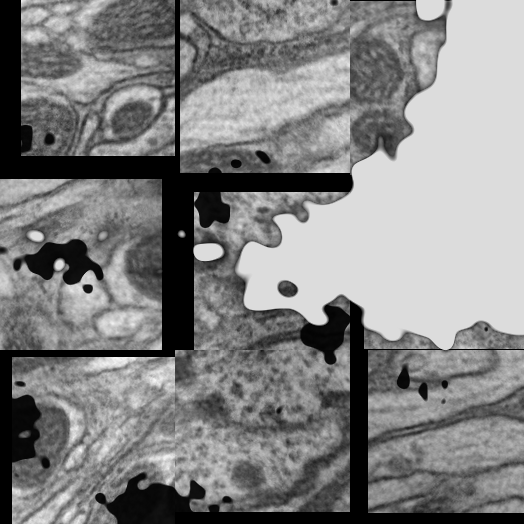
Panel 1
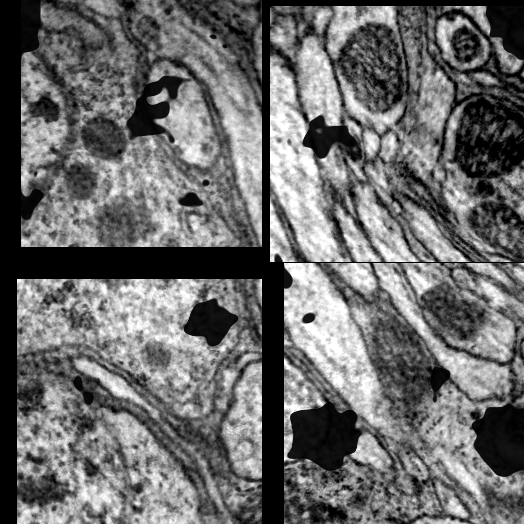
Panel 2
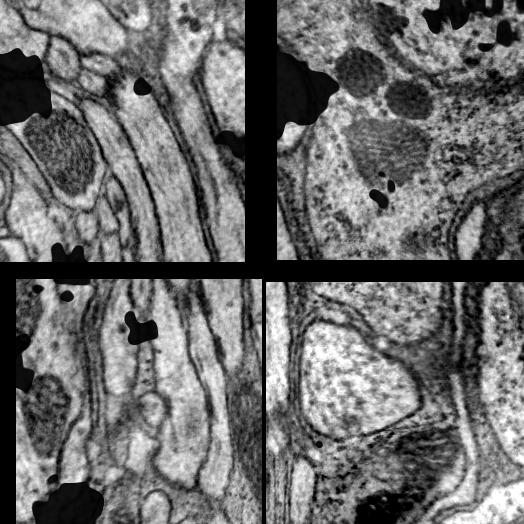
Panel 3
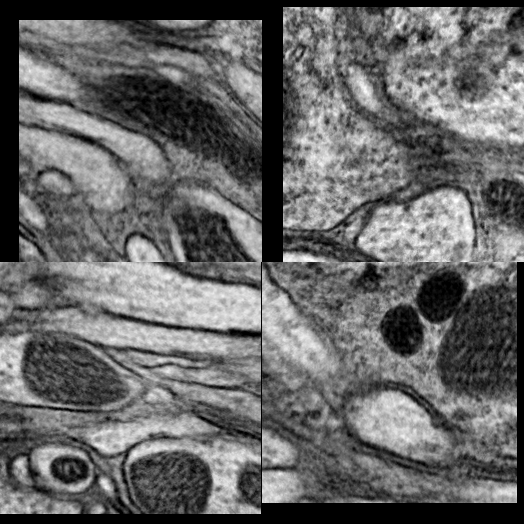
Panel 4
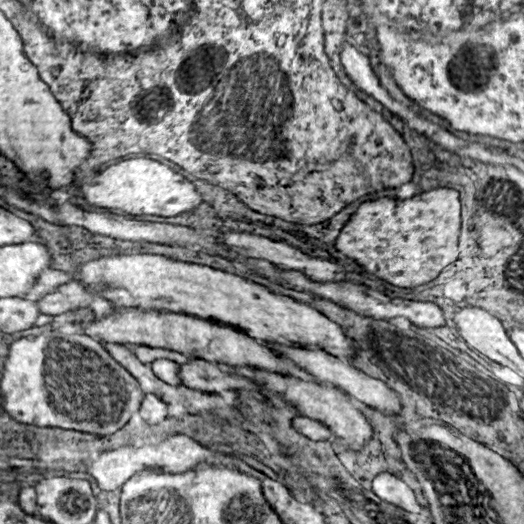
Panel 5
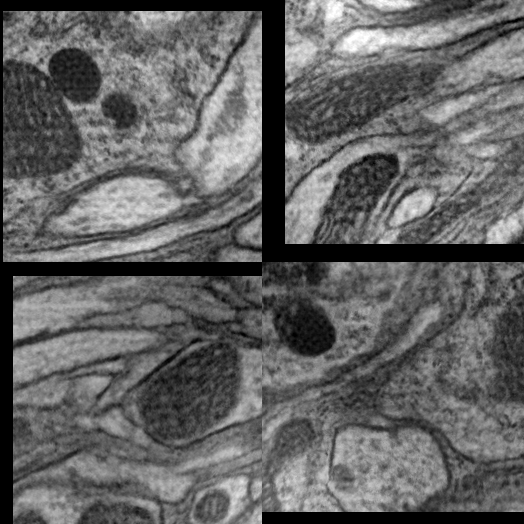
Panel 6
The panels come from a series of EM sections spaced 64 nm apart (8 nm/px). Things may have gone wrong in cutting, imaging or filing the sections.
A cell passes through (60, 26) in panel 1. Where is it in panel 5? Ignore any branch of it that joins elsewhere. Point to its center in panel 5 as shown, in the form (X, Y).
(151, 409)

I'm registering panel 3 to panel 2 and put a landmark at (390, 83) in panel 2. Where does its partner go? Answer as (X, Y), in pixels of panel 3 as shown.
(60, 170)

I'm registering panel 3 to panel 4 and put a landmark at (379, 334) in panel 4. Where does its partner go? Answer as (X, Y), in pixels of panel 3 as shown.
(343, 50)

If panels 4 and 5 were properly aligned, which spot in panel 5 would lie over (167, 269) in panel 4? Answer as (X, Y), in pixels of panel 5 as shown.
(163, 259)

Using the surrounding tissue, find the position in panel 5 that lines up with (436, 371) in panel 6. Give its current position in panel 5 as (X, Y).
(357, 131)

